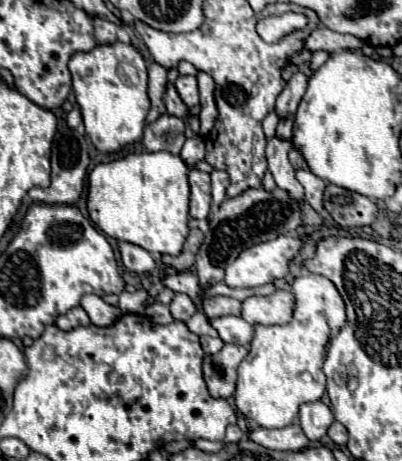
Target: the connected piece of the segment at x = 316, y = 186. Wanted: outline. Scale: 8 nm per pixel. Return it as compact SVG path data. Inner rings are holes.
M302 169L296 171L296 179L302 183L302 187L306 191L306 203L310 203L310 207L314 211L322 213L324 211L324 207L322 207L322 193L324 193L326 183L320 177L316 177L314 173L302 171Z

